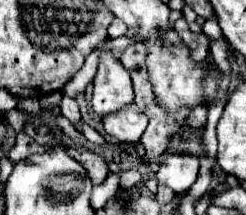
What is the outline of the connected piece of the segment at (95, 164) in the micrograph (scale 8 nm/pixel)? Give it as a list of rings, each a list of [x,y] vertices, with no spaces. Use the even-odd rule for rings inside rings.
[[[71,145],[71,147],[67,147],[67,149],[73,153],[73,157],[77,157],[77,161],[81,161],[81,165],[85,165],[85,169],[87,169],[87,173],[89,173],[93,185],[103,183],[103,179],[105,179],[107,173],[109,173],[109,169],[107,169],[103,157],[99,157],[99,155],[95,155],[95,153],[87,151],[87,149],[81,147],[81,145]]]

